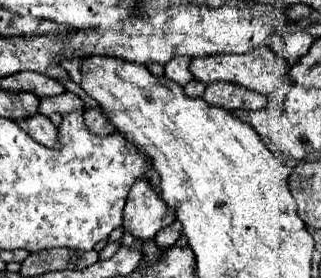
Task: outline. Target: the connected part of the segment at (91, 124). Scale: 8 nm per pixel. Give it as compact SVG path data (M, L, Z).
M94 108L94 110L86 110L84 112L84 122L86 122L86 128L94 134L100 134L100 136L108 136L114 132L114 126L106 120L106 116L102 114L100 108Z

